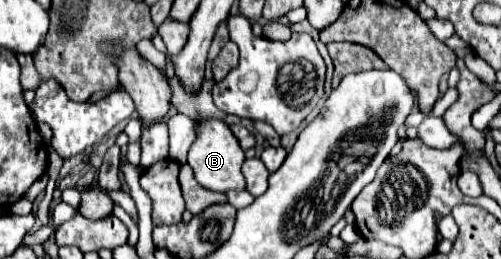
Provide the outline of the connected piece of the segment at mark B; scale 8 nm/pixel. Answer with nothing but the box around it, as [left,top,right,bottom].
[187,119,247,193]

